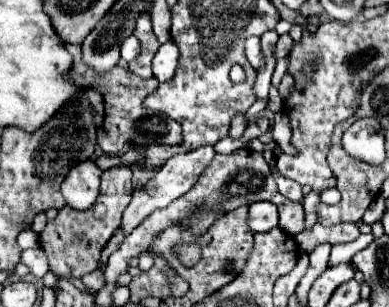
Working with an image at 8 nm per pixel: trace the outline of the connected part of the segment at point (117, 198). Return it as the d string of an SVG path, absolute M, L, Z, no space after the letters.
M112 167L102 173L102 191L96 203L86 211L76 211L72 207L62 207L56 219L48 221L40 233L40 247L48 255L50 269L66 279L80 279L82 275L96 269L102 249L108 239L116 233L122 221L122 213L132 199L132 171L130 167Z

